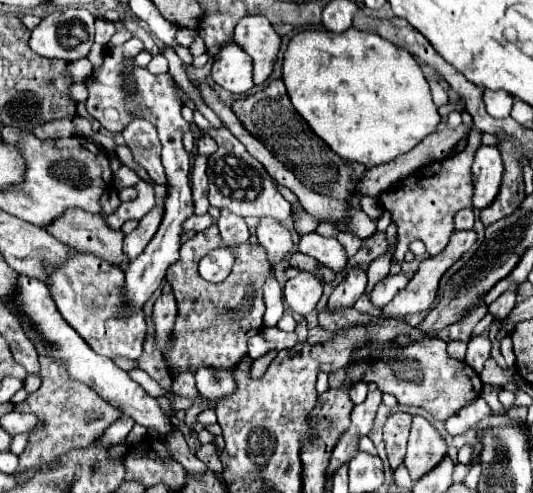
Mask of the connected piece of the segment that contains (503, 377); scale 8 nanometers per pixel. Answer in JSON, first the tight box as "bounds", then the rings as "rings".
{"bounds":[480,359,514,387],"rings":[[[488,359],[482,373],[480,373],[480,379],[484,383],[490,383],[490,385],[500,385],[504,387],[506,383],[512,383],[514,381],[514,369],[502,369],[496,365],[494,359]]]}

